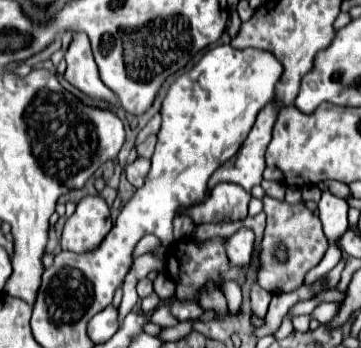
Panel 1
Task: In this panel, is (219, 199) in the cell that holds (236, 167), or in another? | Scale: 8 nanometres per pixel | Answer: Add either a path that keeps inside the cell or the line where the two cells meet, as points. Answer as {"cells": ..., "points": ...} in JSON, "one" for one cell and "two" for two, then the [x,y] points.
{"cells":"two","points":[[208,193],[218,183],[223,182],[237,183],[238,185],[241,185],[247,192],[250,192]]}

